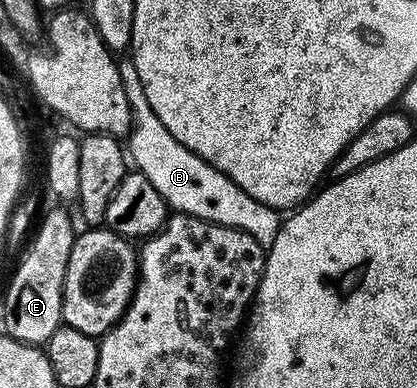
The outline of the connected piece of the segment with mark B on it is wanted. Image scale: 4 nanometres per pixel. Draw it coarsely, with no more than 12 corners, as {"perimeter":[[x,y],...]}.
{"perimeter":[[118,63],[128,155],[167,208],[240,229],[264,249],[279,212],[180,145]]}

